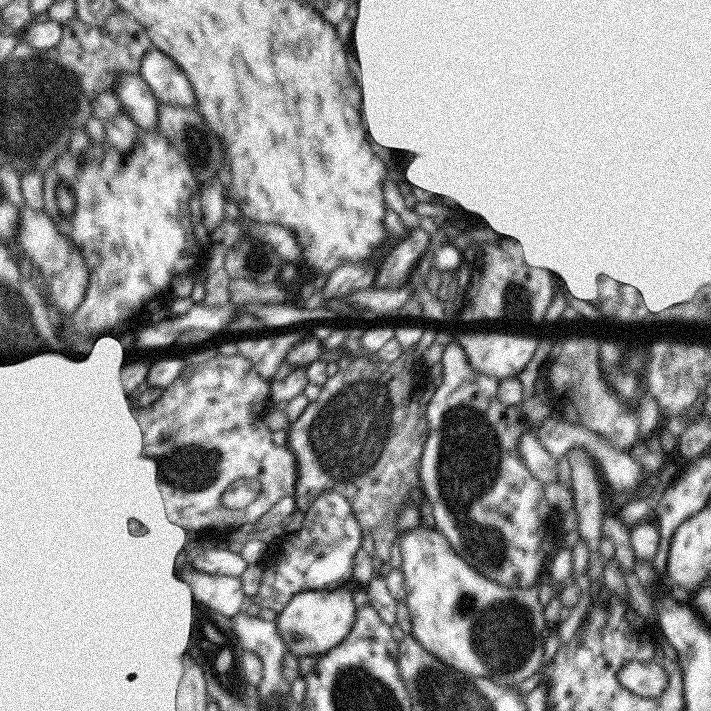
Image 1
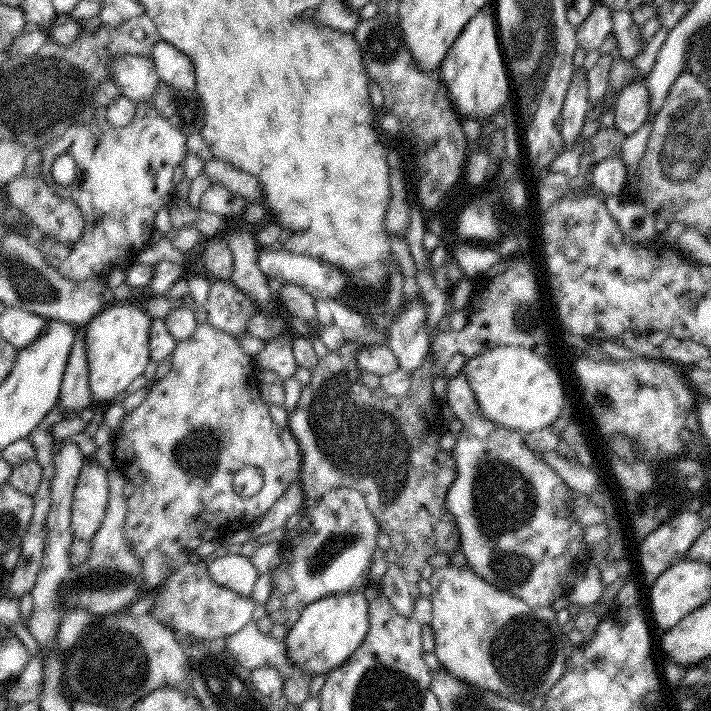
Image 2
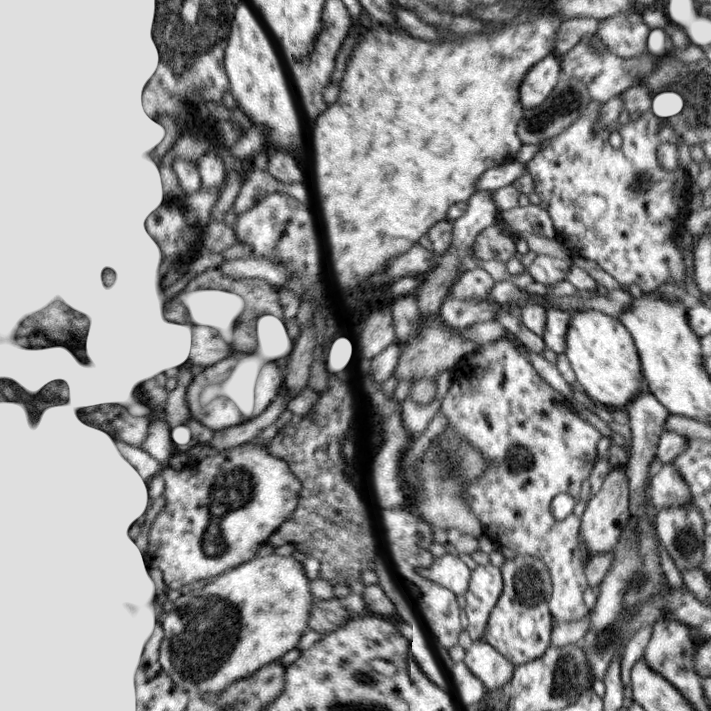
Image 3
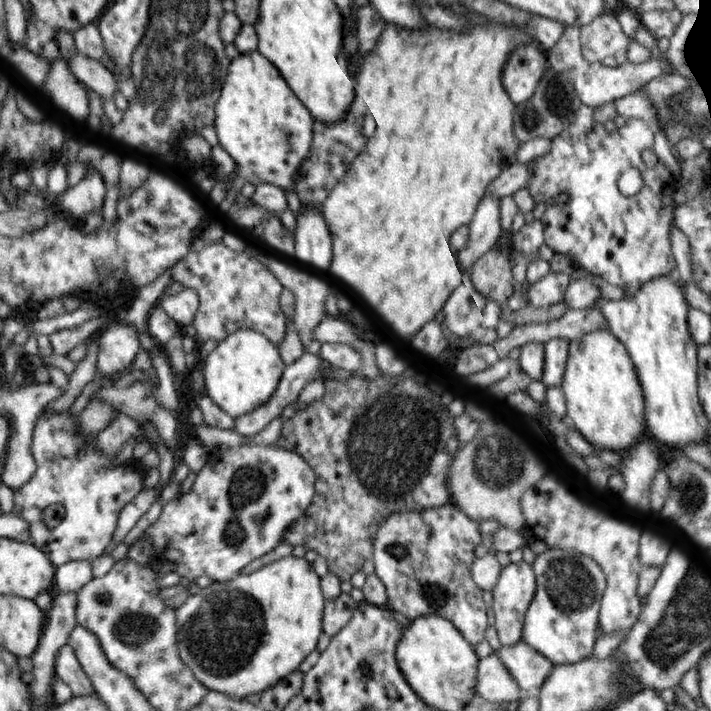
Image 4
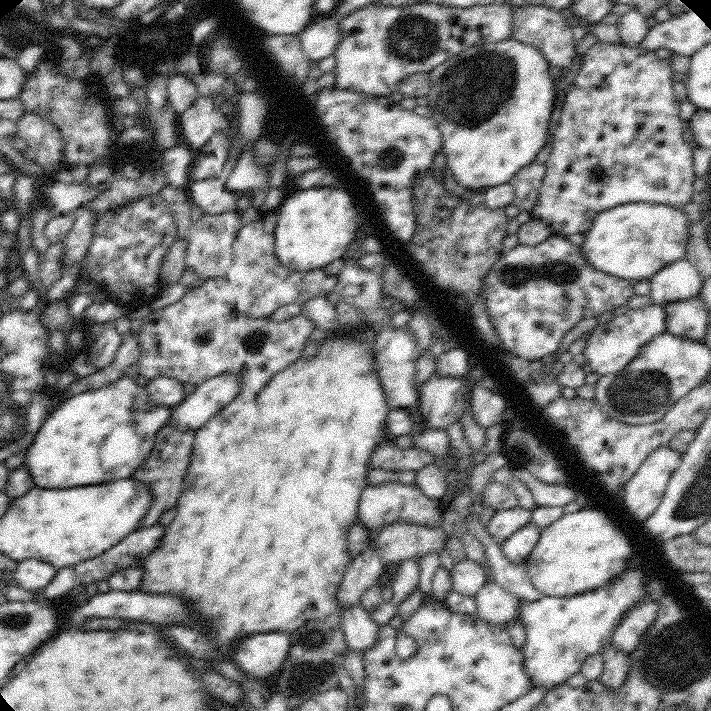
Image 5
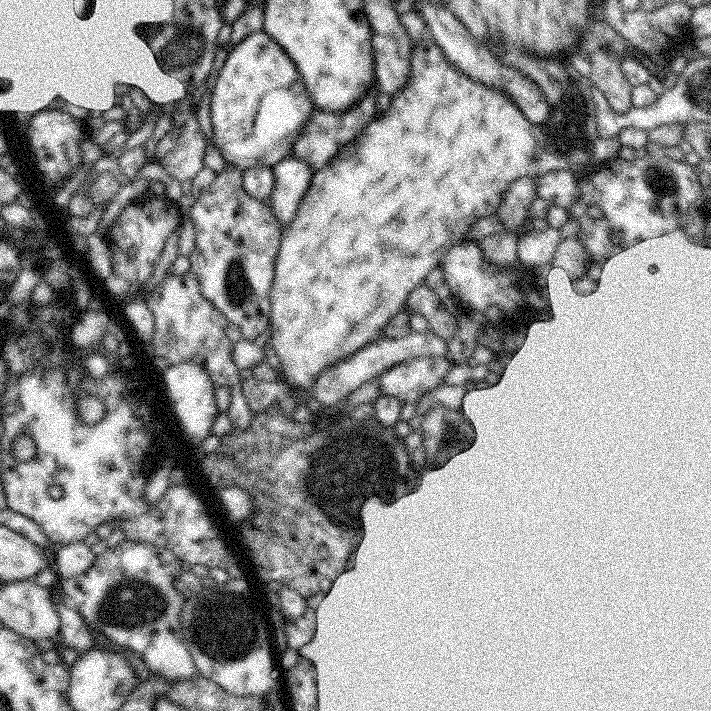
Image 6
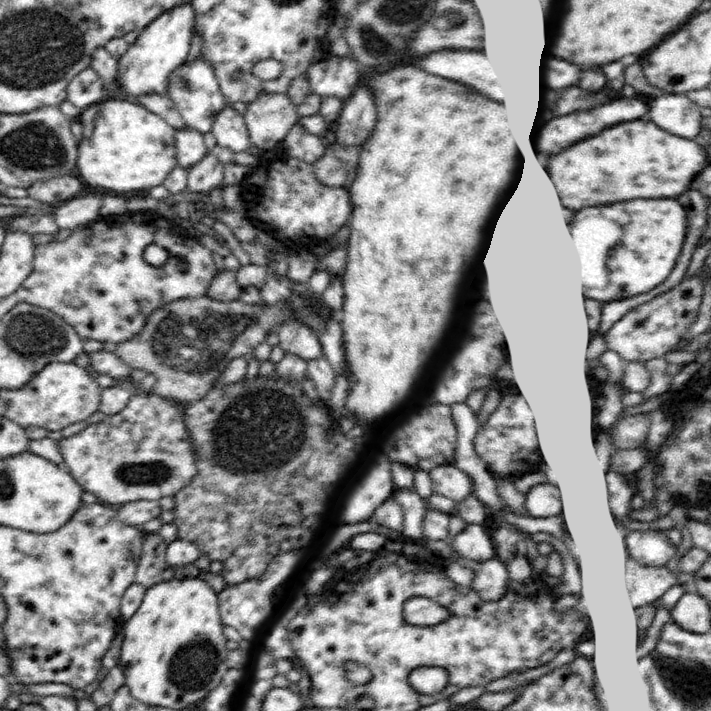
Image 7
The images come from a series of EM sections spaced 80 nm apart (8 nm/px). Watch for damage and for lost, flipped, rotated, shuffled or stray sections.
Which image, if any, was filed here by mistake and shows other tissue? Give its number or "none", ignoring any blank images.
none

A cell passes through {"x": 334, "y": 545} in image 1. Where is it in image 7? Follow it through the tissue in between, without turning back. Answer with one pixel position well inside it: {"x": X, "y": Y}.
{"x": 136, "y": 454}

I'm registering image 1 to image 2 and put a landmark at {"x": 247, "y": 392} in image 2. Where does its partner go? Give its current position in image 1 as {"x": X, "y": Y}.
{"x": 249, "y": 419}

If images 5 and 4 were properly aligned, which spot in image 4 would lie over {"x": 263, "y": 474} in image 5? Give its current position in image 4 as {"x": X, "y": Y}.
{"x": 412, "y": 225}

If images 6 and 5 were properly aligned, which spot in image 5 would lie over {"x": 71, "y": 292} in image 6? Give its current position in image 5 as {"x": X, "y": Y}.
{"x": 136, "y": 100}

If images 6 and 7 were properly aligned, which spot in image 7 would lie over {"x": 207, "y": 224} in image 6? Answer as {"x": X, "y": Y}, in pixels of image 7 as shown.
{"x": 473, "y": 364}

